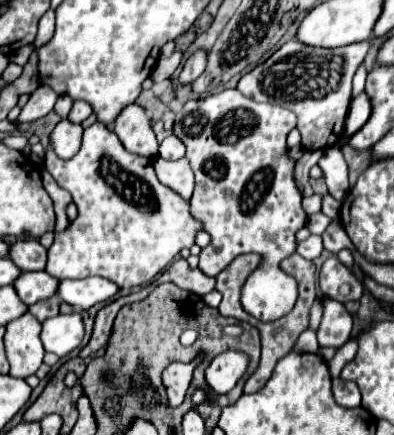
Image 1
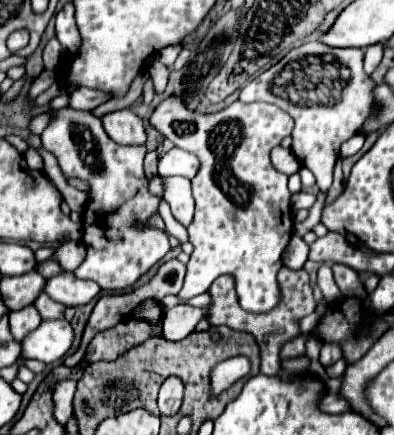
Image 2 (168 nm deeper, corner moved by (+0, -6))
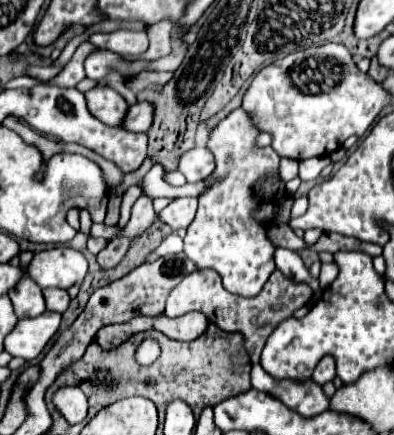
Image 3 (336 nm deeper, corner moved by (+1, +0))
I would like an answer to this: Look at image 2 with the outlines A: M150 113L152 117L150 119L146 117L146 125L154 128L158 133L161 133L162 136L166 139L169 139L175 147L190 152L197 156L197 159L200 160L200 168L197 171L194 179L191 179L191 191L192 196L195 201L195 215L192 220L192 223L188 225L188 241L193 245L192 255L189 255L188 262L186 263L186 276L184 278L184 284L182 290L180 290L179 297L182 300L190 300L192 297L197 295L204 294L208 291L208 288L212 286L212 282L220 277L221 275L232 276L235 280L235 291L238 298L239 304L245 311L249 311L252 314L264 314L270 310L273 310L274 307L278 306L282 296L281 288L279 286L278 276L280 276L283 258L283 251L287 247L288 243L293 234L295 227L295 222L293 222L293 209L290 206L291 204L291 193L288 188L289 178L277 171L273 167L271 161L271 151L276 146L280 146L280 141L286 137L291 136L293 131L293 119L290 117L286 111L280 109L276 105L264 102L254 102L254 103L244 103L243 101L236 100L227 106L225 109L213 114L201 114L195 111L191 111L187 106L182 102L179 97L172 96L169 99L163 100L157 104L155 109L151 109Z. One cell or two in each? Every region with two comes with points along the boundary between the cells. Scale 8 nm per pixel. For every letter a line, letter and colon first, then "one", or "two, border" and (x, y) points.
A: one

